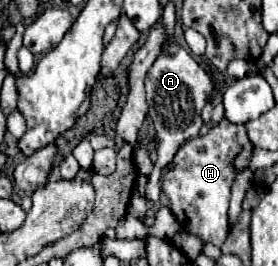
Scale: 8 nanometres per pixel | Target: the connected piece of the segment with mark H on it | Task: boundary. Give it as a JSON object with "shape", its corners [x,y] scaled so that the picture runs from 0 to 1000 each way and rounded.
{"shape":[[[802,447],[781,477],[752,485],[737,508],[716,508],[687,530],[673,530],[637,583],[622,590],[622,643],[608,643],[586,665],[586,726],[601,733],[608,763],[615,763],[615,793],[629,801],[637,831],[687,876],[716,883],[730,906],[766,914],[781,929],[795,929],[824,883],[824,816],[817,816],[817,786],[824,786],[824,733],[831,733],[831,695],[845,680],[845,658],[860,643],[874,643],[896,613],[910,545],[888,515],[888,492],[874,470],[838,470],[817,447]]]}

